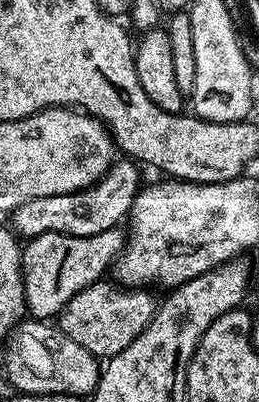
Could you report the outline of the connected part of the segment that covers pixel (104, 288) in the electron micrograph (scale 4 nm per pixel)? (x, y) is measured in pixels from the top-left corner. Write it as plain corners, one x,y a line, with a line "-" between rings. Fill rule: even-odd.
107,279
95,281
85,287
85,291
77,291
77,295
69,299
57,318
59,330
69,335
69,339
76,341
79,346
85,347
85,351
94,357
110,359
125,351
125,347
129,347
129,343
133,343
133,339
137,339
137,335
141,335
141,331
145,331
153,319
157,297
151,293
154,292
146,288
128,289

